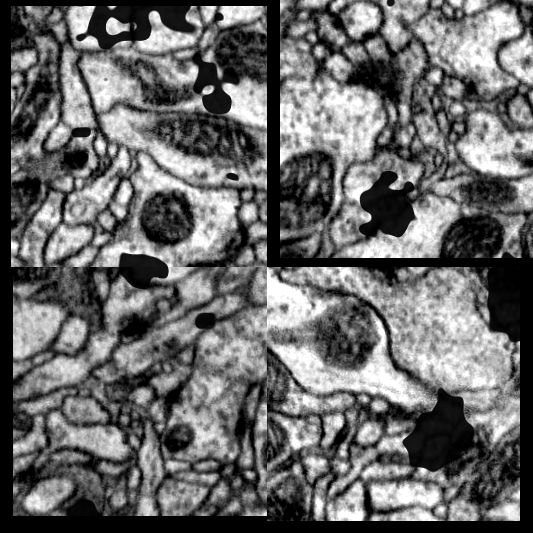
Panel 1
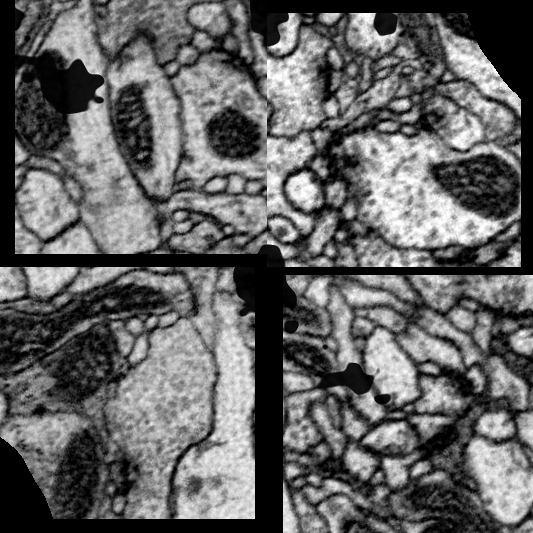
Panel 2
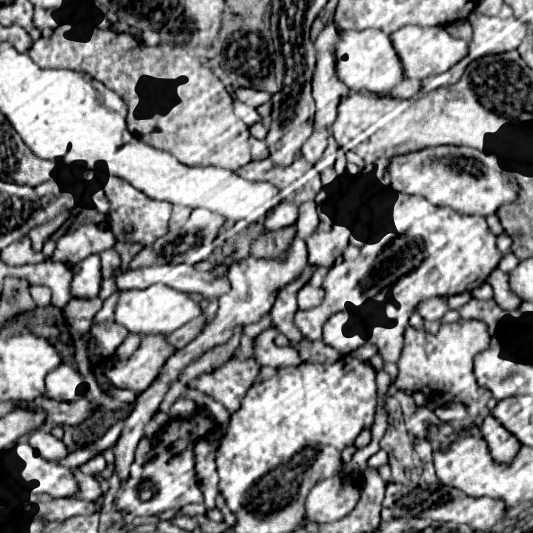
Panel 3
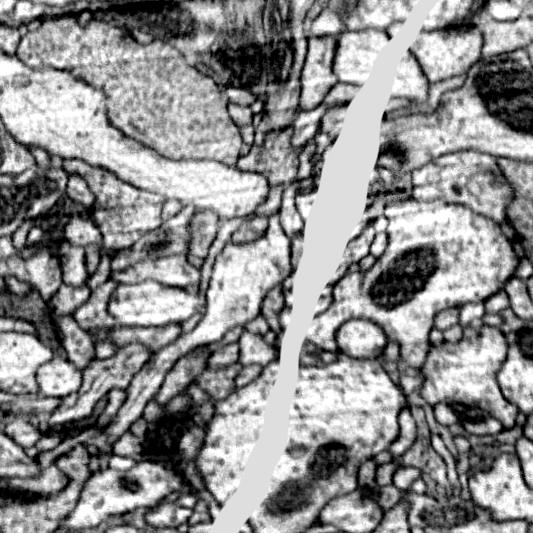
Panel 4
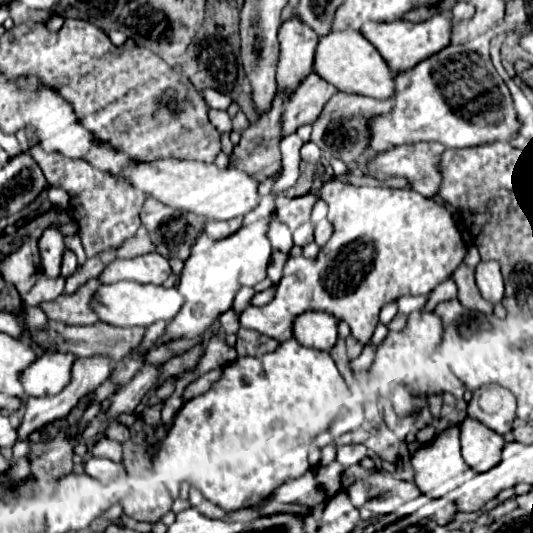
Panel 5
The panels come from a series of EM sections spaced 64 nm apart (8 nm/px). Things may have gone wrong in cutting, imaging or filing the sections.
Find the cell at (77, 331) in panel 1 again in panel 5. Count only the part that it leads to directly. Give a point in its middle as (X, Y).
(49, 374)

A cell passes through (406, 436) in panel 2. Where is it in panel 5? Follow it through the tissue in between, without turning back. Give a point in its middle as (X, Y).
(51, 245)

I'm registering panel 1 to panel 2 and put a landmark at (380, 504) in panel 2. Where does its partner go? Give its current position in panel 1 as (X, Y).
(295, 472)

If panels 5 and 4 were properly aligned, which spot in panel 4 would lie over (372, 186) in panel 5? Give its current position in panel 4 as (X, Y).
(427, 199)

